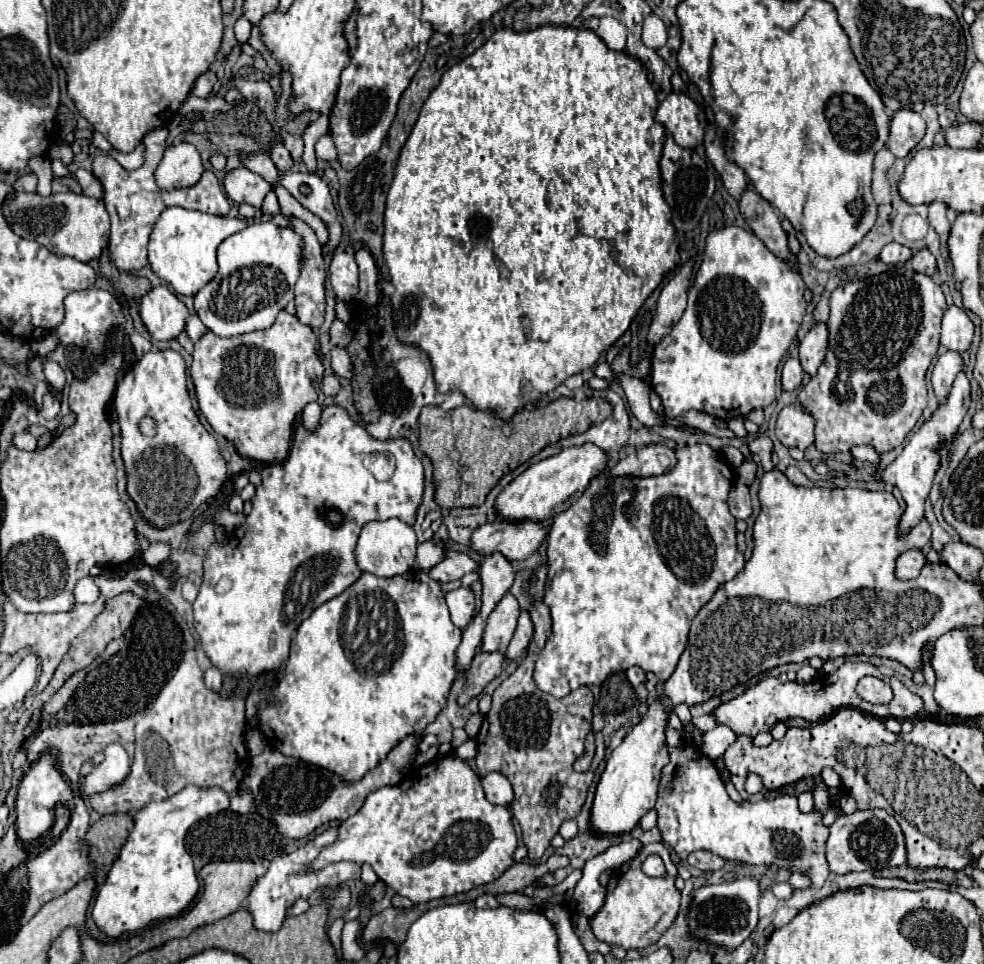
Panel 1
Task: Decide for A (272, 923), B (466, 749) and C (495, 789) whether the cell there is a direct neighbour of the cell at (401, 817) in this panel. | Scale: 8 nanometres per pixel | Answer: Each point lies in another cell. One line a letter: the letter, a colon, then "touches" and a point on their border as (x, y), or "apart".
A: touches (335, 861)
B: touches (458, 756)
C: touches (488, 799)

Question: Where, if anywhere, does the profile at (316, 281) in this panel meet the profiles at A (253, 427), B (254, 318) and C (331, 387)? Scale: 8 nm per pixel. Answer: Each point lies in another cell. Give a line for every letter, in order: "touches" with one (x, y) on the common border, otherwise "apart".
A: touches (304, 323)
B: touches (301, 258)
C: apart

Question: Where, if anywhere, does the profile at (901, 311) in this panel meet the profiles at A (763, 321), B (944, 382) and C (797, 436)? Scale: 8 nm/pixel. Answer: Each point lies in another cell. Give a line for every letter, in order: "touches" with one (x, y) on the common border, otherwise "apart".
A: apart
B: touches (931, 365)
C: touches (813, 418)

